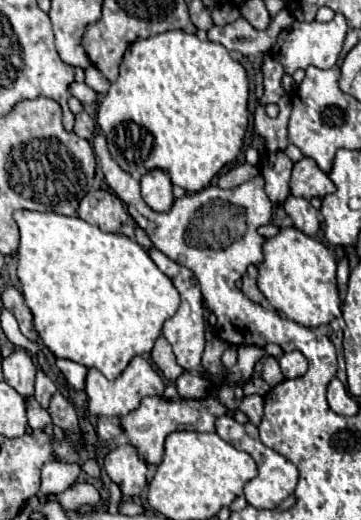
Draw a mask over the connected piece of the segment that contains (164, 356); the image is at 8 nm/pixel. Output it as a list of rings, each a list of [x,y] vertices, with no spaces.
[[[162,336],[156,340],[150,356],[152,356],[154,364],[164,372],[164,376],[166,376],[168,380],[174,380],[174,378],[178,378],[178,374],[184,372],[184,370],[178,370],[178,364],[174,362],[174,354],[172,354],[172,350],[170,350],[170,344],[168,344],[166,338],[162,338]]]

